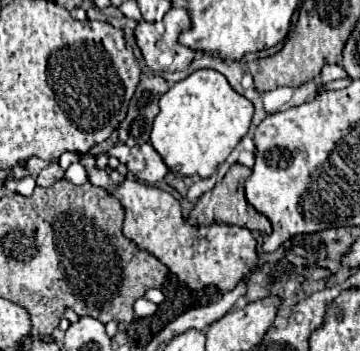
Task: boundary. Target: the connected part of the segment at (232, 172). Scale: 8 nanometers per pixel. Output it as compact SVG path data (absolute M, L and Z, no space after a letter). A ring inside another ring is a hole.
M236 163L228 169L228 173L224 175L222 181L218 181L214 185L214 189L210 189L208 193L204 193L198 203L194 205L194 209L190 211L188 221L191 225L210 225L210 223L226 223L226 225L238 225L238 227L248 227L250 231L260 231L260 233L270 233L272 227L270 227L270 221L258 213L248 201L246 201L246 195L244 195L244 179L250 175L250 169Z

